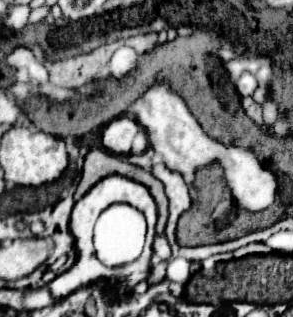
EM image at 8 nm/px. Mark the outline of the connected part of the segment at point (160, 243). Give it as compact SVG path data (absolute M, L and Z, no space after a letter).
M165 235L163 237L155 237L155 241L153 241L153 254L151 257L151 266L156 265L162 261L168 260L171 257L171 247L169 247L169 243L167 243L167 239L165 239Z

